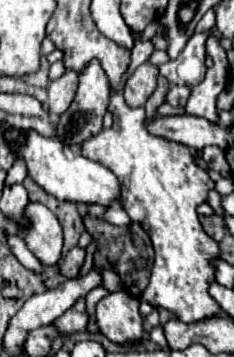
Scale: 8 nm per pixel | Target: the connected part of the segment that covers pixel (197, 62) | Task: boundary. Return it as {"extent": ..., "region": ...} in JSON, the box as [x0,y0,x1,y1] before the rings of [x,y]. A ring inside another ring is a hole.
{"extent":[157,26,217,88],"region":[[[217,26],[207,32],[193,34],[177,60],[157,66],[159,74],[165,76],[171,84],[187,84],[189,88],[197,86],[205,72],[205,42],[213,34],[213,30],[217,30]]]}

